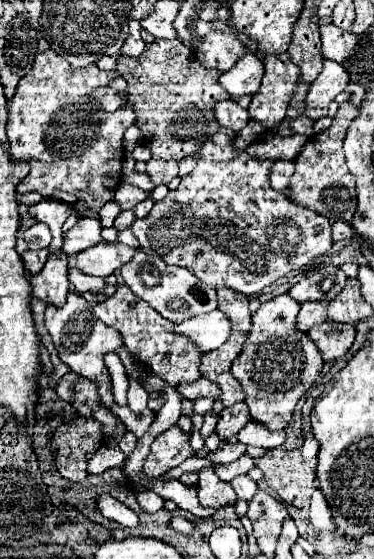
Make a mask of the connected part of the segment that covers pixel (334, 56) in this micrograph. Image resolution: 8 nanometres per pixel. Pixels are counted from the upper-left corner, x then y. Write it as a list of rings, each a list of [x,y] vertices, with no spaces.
[[[325,24],[321,26],[321,42],[323,42],[323,58],[333,60],[337,64],[343,64],[349,54],[355,50],[357,46],[357,36],[345,30],[339,30],[335,24]]]

